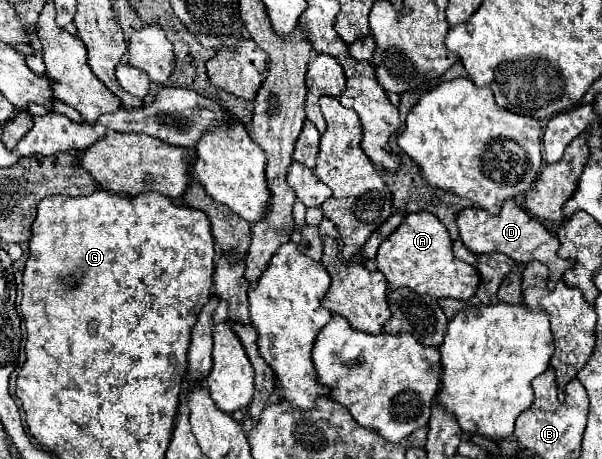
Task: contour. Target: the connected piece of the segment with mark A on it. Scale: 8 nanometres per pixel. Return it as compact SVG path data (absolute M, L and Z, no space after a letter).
M413 212L403 218L399 228L379 246L377 268L385 274L389 288L407 286L419 294L439 298L457 298L467 302L479 288L479 272L453 256L453 242L437 216L431 212Z

